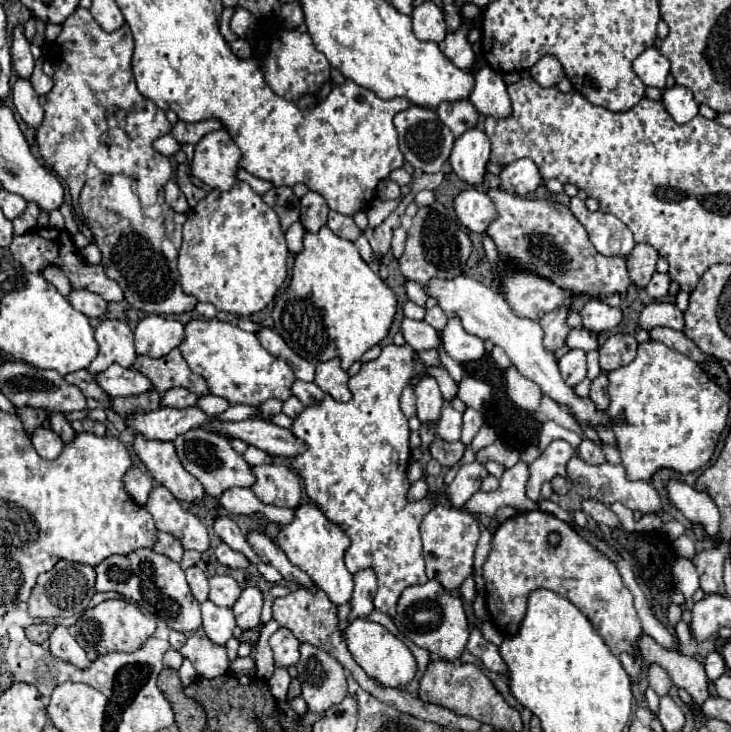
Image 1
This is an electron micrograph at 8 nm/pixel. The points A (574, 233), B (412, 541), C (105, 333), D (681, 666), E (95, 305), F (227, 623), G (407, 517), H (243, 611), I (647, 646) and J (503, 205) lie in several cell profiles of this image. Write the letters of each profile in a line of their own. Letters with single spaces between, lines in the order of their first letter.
A J
B G
C
D I
E
F
H

